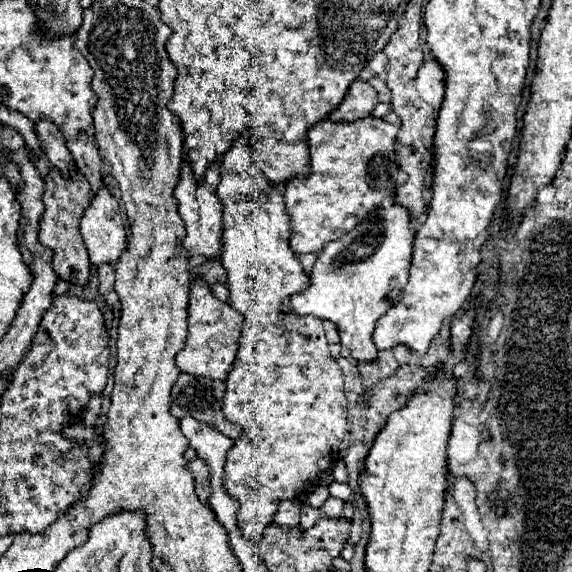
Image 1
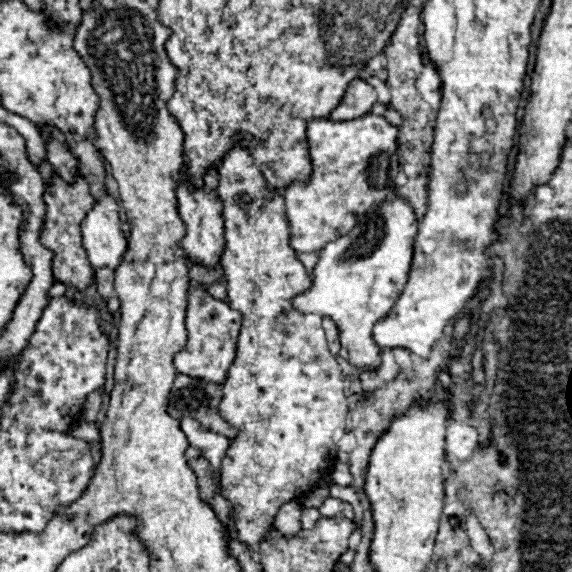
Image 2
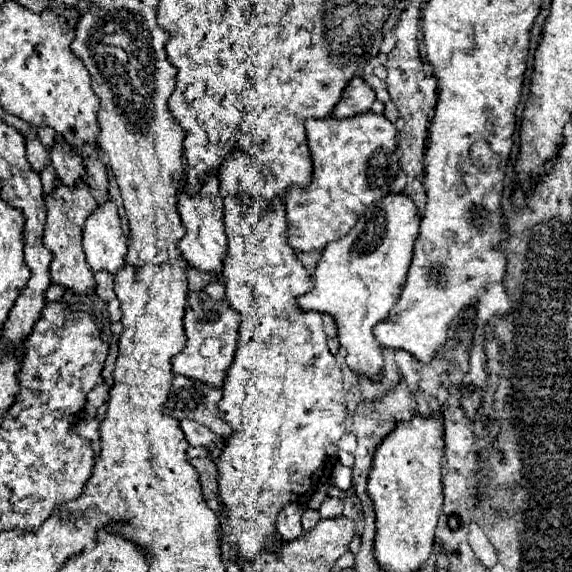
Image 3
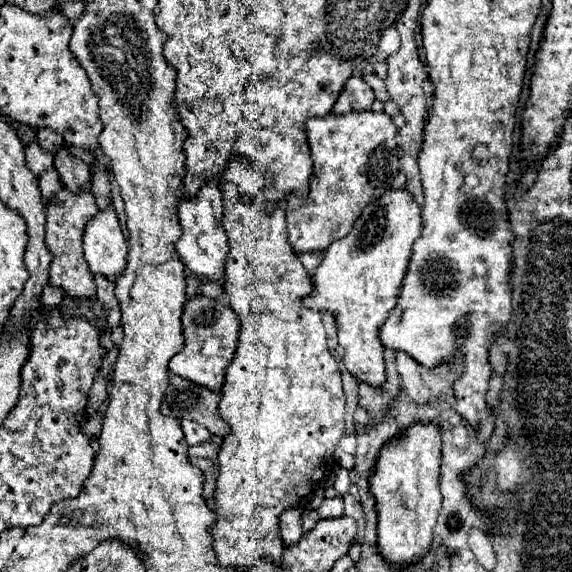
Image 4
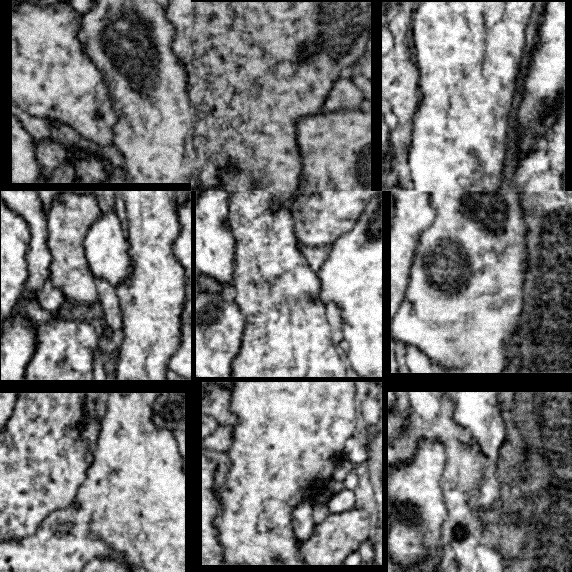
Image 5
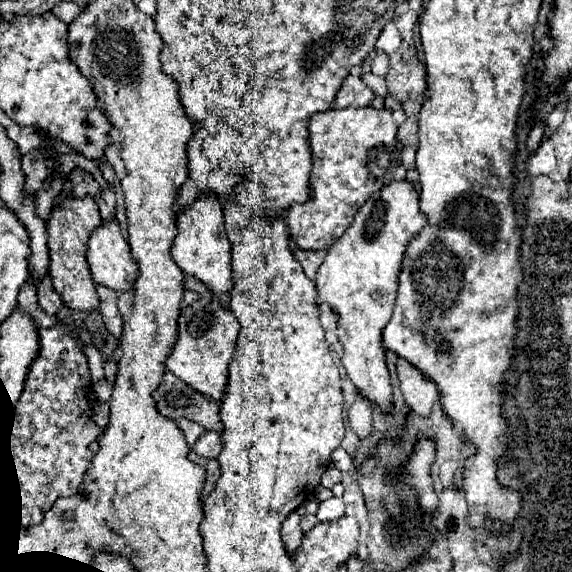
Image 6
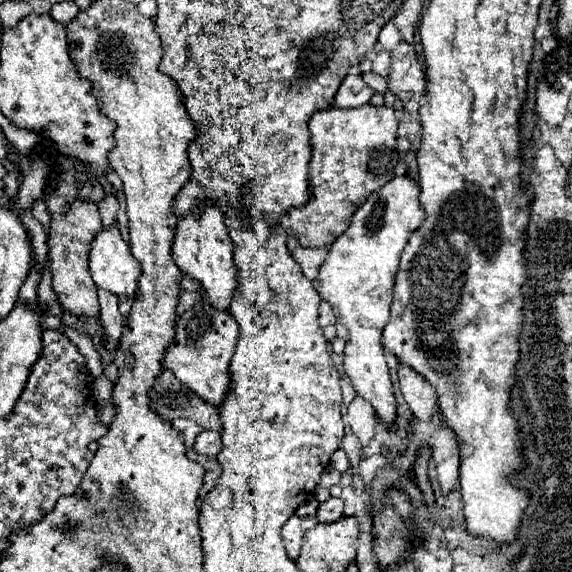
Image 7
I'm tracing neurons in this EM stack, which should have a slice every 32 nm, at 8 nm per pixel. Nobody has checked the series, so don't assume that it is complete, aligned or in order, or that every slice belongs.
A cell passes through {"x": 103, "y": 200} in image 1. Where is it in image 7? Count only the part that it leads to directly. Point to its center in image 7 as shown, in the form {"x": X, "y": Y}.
{"x": 114, "y": 270}

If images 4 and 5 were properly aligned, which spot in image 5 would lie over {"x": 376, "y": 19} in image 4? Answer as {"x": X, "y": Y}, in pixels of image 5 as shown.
{"x": 366, "y": 20}

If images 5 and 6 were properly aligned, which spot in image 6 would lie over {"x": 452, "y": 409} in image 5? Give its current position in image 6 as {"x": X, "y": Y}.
{"x": 445, "y": 399}

